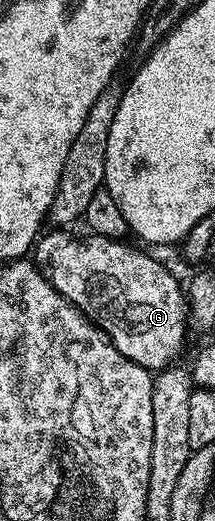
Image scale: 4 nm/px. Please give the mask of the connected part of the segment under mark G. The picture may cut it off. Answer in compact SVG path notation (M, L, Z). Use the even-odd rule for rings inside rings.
M51 228L36 241L33 261L40 272L49 280L54 290L76 306L89 321L104 330L107 338L133 364L141 364L146 370L158 372L172 365L173 358L183 346L183 337L189 334L189 315L184 287L158 262L146 254L148 251L134 250L126 241L104 238L92 233L87 238L74 238L63 228Z

